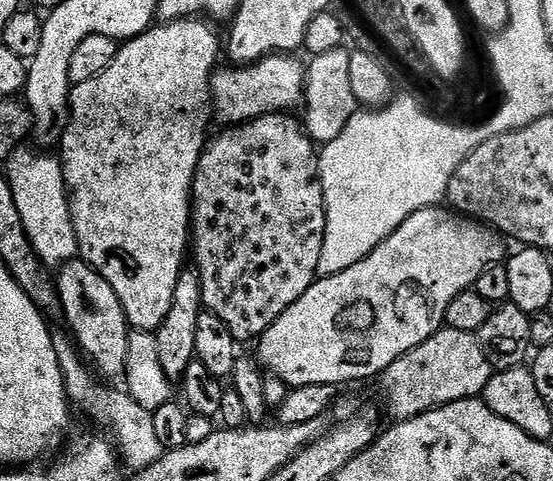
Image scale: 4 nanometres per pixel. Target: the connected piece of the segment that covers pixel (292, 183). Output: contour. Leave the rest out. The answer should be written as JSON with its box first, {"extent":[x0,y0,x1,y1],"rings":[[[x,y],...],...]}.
{"extent":[189,113,327,344],"rings":[[[290,113],[266,114],[260,118],[253,119],[252,122],[245,122],[241,126],[232,126],[224,129],[224,134],[219,134],[208,141],[207,147],[203,150],[201,160],[197,164],[195,173],[195,183],[191,189],[191,232],[189,235],[190,245],[195,250],[194,269],[199,272],[201,288],[203,289],[203,309],[208,314],[217,316],[229,332],[239,343],[247,344],[247,341],[262,338],[265,331],[280,316],[283,315],[320,277],[319,265],[321,264],[321,248],[325,244],[325,224],[327,223],[327,209],[325,208],[325,192],[323,191],[323,181],[319,175],[319,154],[316,143],[311,141],[307,134],[304,123],[299,122]]]}

